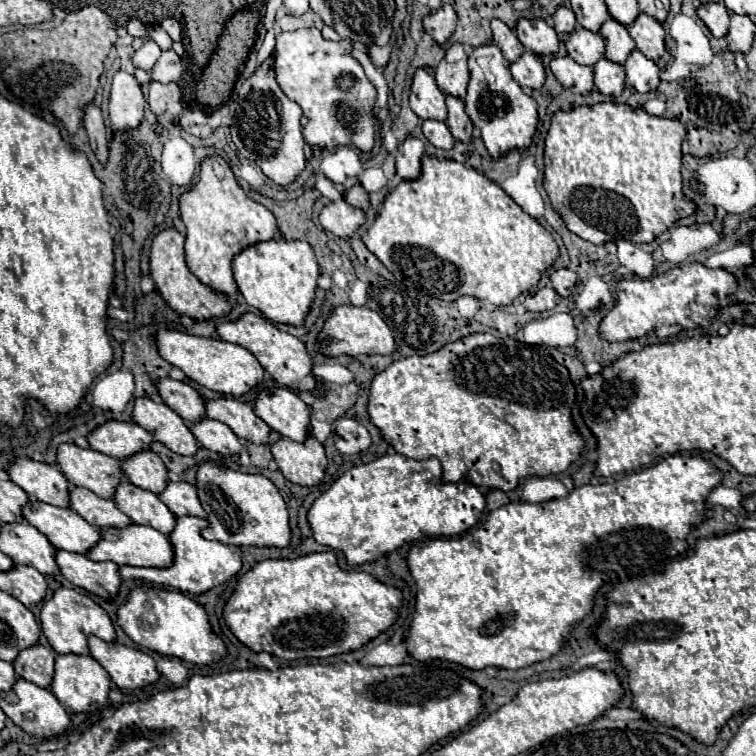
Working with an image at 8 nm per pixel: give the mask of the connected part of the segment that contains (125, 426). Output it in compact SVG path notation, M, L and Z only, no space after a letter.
M109 420L101 426L97 426L89 436L87 442L93 450L113 456L117 460L125 460L145 448L153 442L153 436L137 426L135 422L119 422Z

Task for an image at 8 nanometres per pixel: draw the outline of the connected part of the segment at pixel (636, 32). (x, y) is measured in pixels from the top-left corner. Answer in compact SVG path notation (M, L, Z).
M641 12L637 16L637 20L627 30L637 44L637 50L643 52L647 58L657 60L665 52L665 40L663 40L665 30L663 30L663 26L655 18L647 16L645 12Z

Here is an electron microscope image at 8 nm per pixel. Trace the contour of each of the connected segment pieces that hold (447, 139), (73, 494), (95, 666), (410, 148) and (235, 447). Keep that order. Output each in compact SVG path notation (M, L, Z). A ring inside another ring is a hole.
M423 120L423 134L435 148L449 150L455 144L455 138L451 136L451 130L441 120Z
M69 486L69 506L91 526L123 528L131 524L131 520L115 506L113 500L99 498L97 494L81 486Z
M59 654L55 658L55 676L51 682L51 692L57 700L71 712L93 712L107 702L107 692L111 688L111 676L107 670L89 654Z
M407 136L397 148L397 174L403 180L413 180L421 172L421 156L423 156L423 142Z
M201 418L199 422L191 424L189 430L207 450L213 450L219 454L241 454L241 452L245 452L245 446L241 444L241 440L223 422L217 422L211 418Z

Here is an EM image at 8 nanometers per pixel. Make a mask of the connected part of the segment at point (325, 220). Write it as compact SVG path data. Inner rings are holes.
M337 200L337 202L329 202L321 208L319 222L321 222L323 230L327 230L339 238L349 238L365 222L365 214L361 208L349 206L345 200Z

